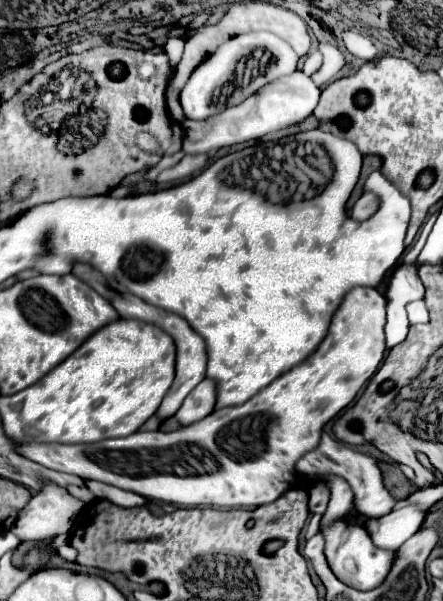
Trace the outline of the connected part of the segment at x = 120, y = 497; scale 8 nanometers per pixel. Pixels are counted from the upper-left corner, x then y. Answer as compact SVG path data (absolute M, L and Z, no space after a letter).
M84 482L84 486L94 494L94 498L102 498L102 500L110 500L116 506L122 508L136 508L136 506L146 506L148 500L142 496L136 496L132 492L124 492L118 488L98 488L98 482Z

